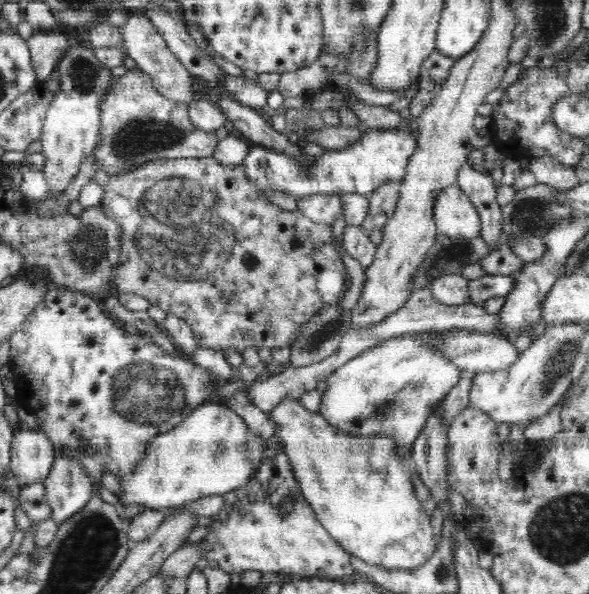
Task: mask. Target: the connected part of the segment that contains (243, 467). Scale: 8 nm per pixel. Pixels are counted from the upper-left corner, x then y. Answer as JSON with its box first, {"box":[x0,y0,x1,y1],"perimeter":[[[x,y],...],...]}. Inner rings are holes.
{"box":[117,403,266,510],"perimeter":[[[206,403],[192,410],[187,418],[177,423],[164,434],[156,434],[147,443],[147,454],[139,459],[133,468],[120,481],[120,494],[117,495],[121,505],[140,505],[164,510],[167,507],[178,508],[191,501],[209,495],[224,495],[244,487],[259,470],[266,439],[260,439],[249,430],[247,423],[228,405]]]}

